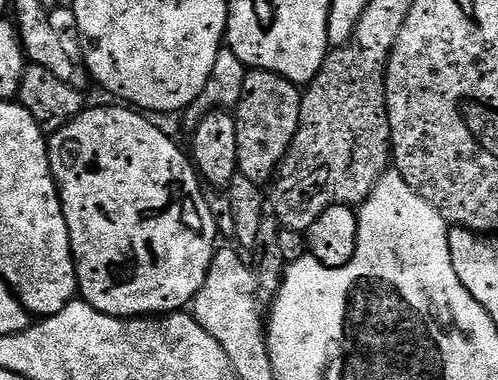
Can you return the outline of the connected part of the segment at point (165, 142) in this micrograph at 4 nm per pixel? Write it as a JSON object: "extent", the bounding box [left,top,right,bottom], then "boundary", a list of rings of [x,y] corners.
{"extent":[52,105,220,319],"boundary":[[[114,105],[118,107],[94,107],[91,109],[83,110],[82,114],[78,115],[77,118],[73,120],[66,127],[61,128],[60,136],[62,139],[53,140],[52,143],[52,166],[54,168],[54,179],[58,182],[58,190],[62,197],[62,207],[66,210],[66,220],[68,221],[68,227],[70,229],[70,244],[74,249],[74,264],[78,266],[78,295],[86,300],[88,305],[92,305],[92,309],[96,309],[100,313],[105,315],[111,315],[117,319],[137,319],[139,317],[161,317],[164,315],[173,315],[175,313],[181,312],[183,309],[189,308],[193,304],[194,299],[200,293],[200,289],[204,285],[204,281],[208,277],[210,272],[210,266],[214,261],[214,256],[216,254],[216,248],[220,243],[220,236],[217,229],[217,221],[214,220],[211,209],[208,207],[208,201],[206,200],[207,192],[202,191],[204,188],[203,180],[200,178],[193,162],[157,127],[154,123],[149,123],[147,116],[145,114],[139,113],[137,110],[131,109],[126,105]]]}

